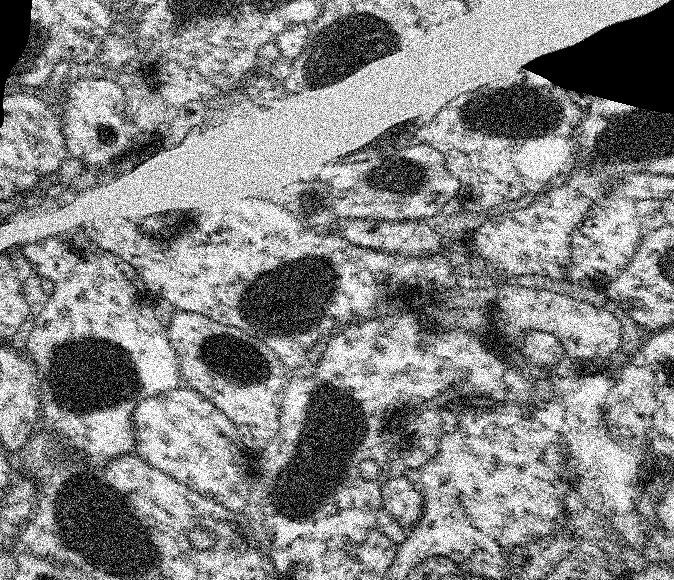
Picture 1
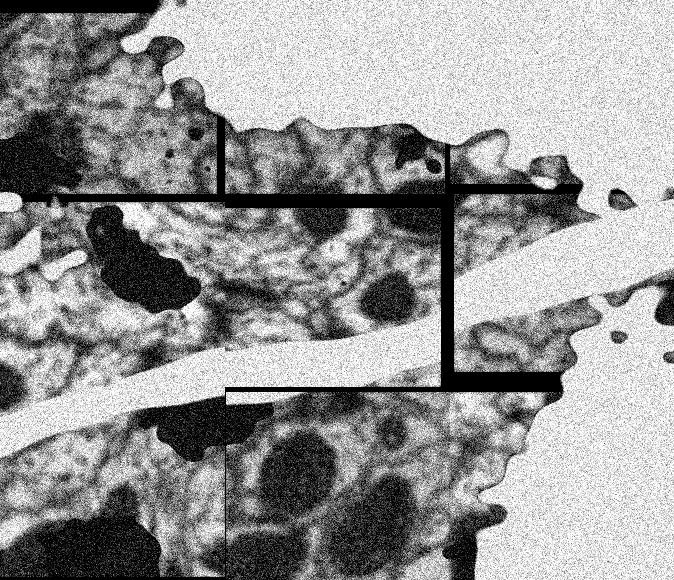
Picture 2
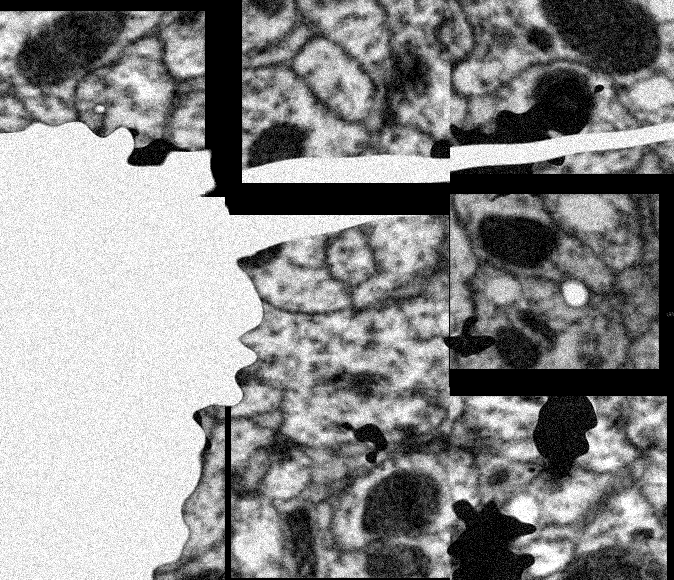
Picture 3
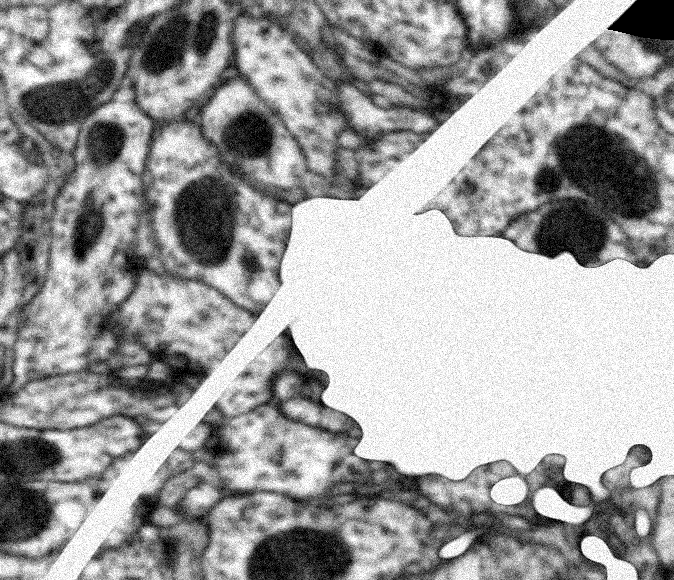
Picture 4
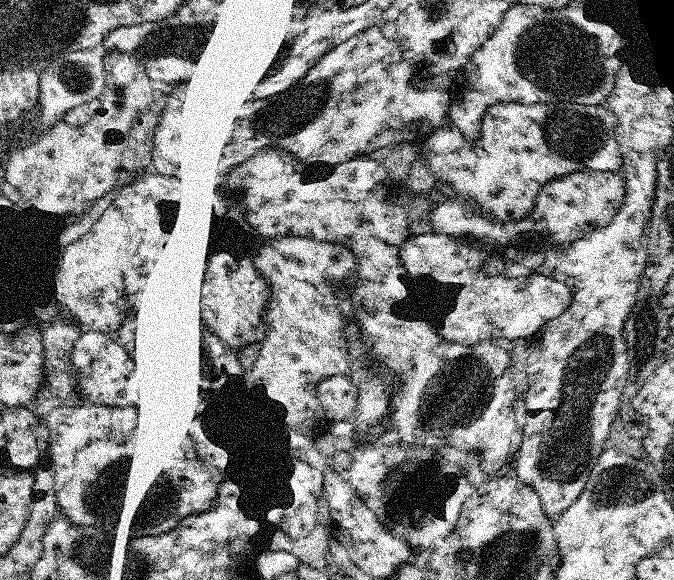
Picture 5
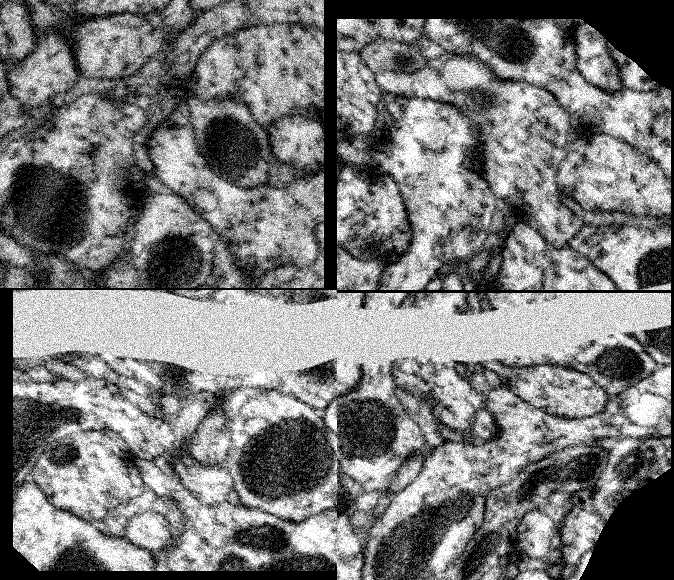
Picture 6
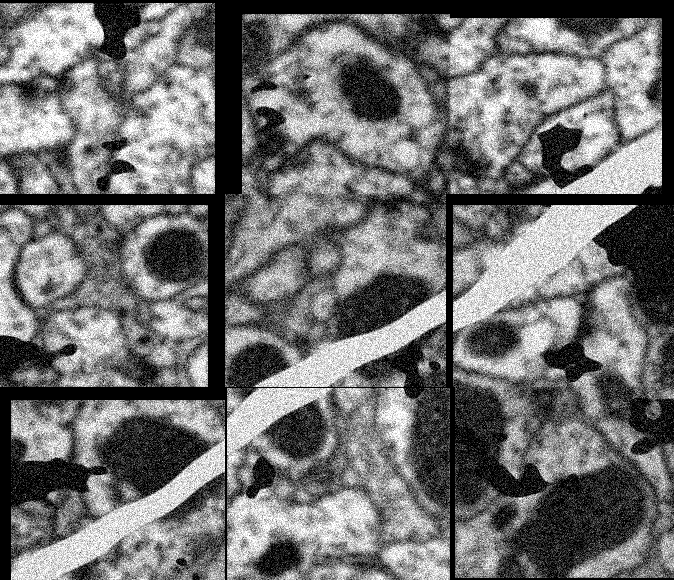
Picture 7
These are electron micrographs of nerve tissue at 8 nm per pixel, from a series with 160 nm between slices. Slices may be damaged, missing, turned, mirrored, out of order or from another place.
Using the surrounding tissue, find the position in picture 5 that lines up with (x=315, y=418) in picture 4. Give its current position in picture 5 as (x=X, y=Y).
(x=315, y=249)

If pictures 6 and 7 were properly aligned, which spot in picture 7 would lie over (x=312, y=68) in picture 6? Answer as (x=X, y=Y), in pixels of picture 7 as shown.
(x=176, y=131)

